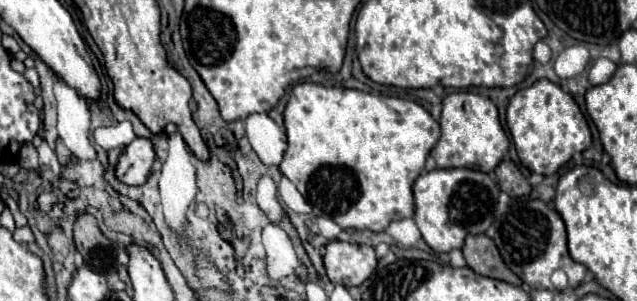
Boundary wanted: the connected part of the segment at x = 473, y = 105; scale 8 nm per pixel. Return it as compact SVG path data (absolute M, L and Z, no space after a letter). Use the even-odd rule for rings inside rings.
M453 92L443 100L441 112L441 138L431 150L439 168L473 168L481 172L493 172L505 152L509 150L509 138L499 122L497 106L473 92Z

